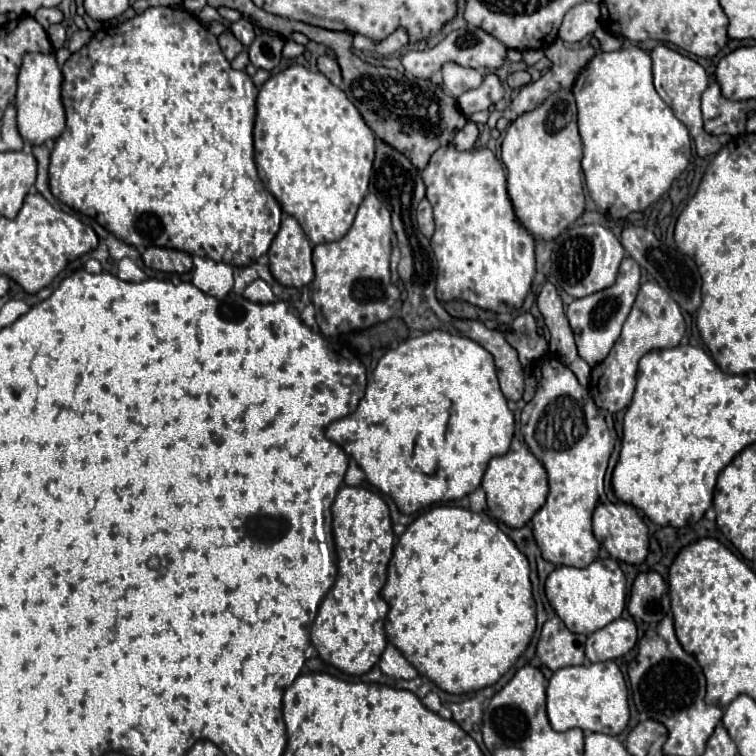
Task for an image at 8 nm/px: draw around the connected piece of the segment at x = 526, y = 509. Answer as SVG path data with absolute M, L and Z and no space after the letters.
M524 445L518 451L508 451L506 455L494 457L490 467L484 473L482 489L486 491L488 511L494 519L510 525L522 527L530 521L530 517L544 505L548 495L548 475L544 465L534 457L534 453Z

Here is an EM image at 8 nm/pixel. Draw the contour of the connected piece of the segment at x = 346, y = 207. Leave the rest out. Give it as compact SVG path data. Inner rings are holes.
M290 65L288 69L272 75L258 93L256 109L254 149L262 183L276 197L282 211L298 219L314 245L342 239L352 227L356 211L366 197L376 155L374 135L360 117L358 109L348 101L342 89L328 81L328 77L320 75L320 71L308 71L302 65Z

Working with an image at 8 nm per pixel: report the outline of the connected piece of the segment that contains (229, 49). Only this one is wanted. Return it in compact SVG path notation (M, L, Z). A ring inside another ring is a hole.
M230 31L222 33L222 35L218 37L218 41L220 41L220 47L222 47L222 51L224 51L224 55L226 55L228 61L232 61L232 59L244 49L244 45L242 45Z

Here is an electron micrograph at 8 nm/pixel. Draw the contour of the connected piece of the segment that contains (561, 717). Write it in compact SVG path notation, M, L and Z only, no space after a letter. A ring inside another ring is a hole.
M614 661L604 663L586 663L578 667L562 667L548 681L548 721L554 731L582 729L592 733L618 735L624 731L630 719L628 709L628 687L622 671Z

